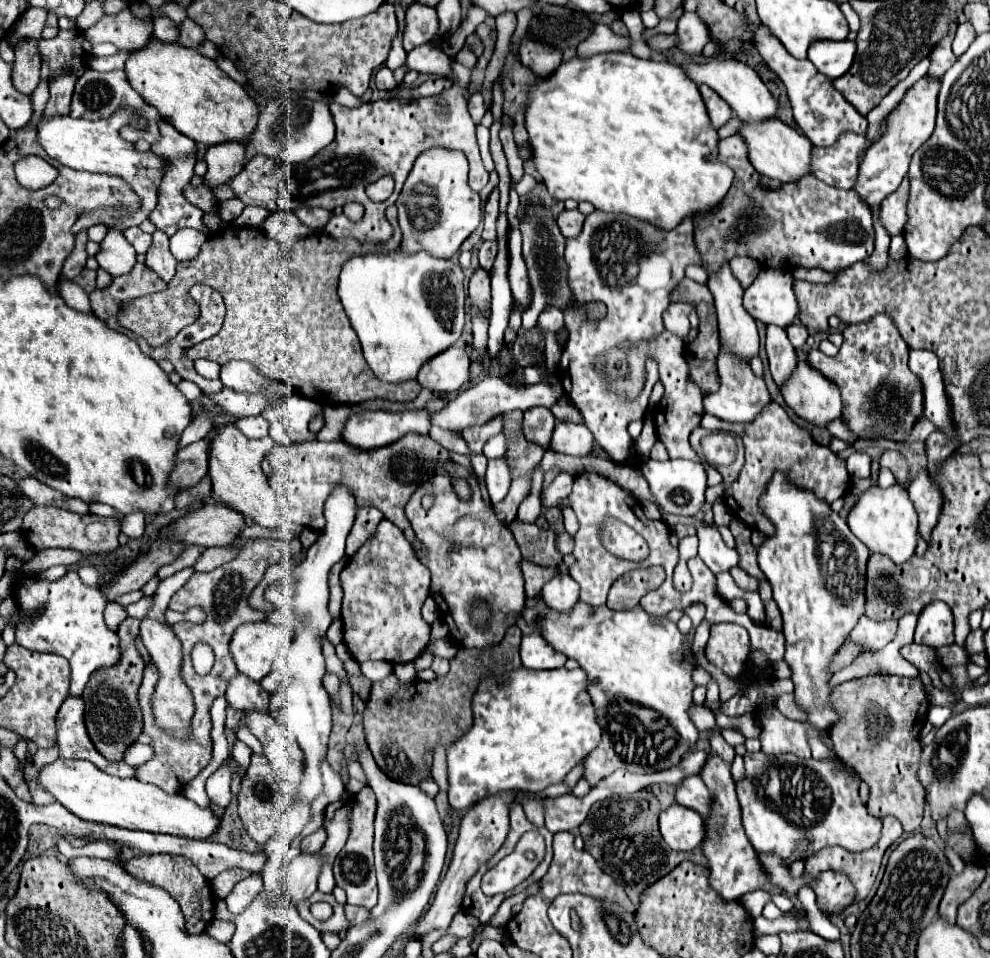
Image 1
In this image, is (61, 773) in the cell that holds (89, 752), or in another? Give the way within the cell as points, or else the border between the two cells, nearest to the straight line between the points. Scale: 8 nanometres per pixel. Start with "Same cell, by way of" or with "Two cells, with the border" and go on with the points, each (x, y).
Two cells, with the border (59, 757), (89, 760), (100, 768), (102, 772), (115, 777), (135, 777)

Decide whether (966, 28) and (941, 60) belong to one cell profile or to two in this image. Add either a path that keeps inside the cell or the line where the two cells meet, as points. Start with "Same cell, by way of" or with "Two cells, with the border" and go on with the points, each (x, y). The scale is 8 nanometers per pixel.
Two cells, with the border (954, 34), (951, 47), (953, 53), (957, 57)

